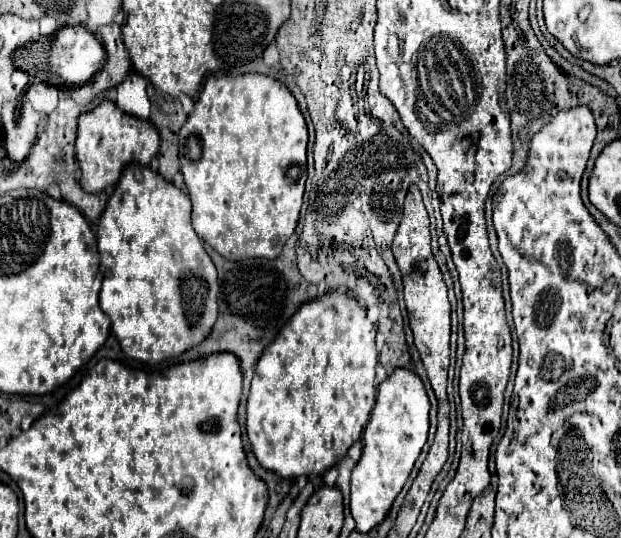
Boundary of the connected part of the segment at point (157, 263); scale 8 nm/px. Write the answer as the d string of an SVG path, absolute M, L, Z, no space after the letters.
M127 166L97 224L97 242L103 272L99 304L111 318L111 330L129 358L157 364L181 356L209 336L217 320L219 280L209 254L191 226L191 200L185 192L147 166Z

